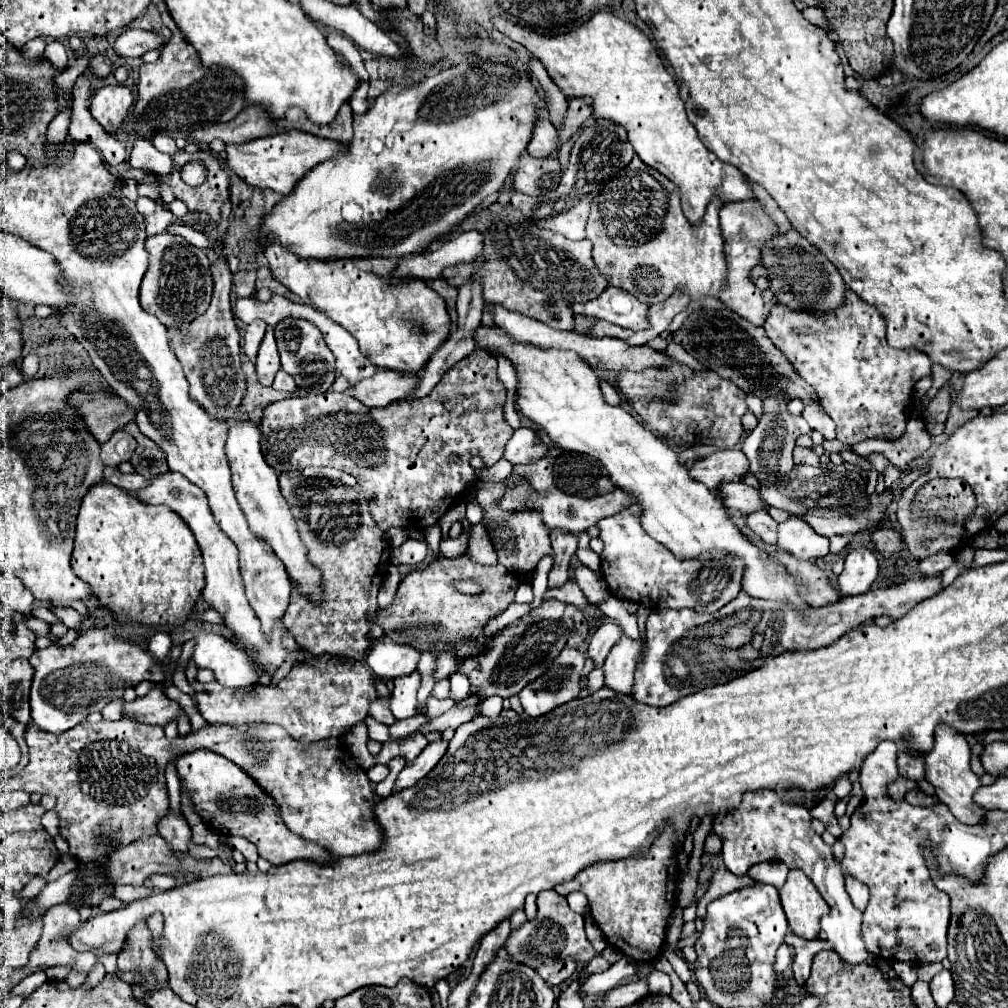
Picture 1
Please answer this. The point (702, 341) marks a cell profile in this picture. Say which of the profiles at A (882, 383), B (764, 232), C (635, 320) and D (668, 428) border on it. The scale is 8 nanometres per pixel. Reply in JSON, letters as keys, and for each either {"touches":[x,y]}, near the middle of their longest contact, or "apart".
{"A":{"touches":[792,364]},"B":{"touches":[743,317]},"C":"apart","D":{"touches":[728,379]}}

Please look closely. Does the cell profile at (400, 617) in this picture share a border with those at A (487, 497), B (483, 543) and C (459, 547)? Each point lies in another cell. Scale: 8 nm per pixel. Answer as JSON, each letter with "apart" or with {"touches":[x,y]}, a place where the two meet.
{"A":{"touches":[507,568]},"B":{"touches":[478,562]},"C":{"touches":[452,557]}}

